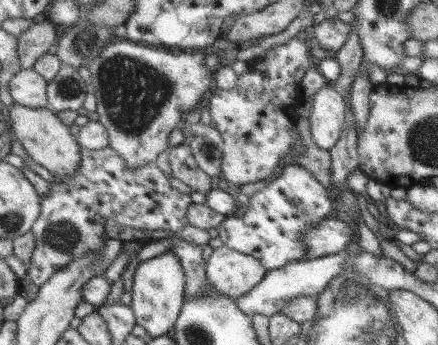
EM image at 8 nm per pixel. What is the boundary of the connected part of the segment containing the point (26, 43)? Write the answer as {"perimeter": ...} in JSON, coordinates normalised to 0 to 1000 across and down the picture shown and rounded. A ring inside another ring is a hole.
{"perimeter":[[[84,55],[62,90],[39,110],[43,197],[75,197],[78,183],[105,157],[116,133],[128,130],[132,99],[135,81],[112,58]]]}

